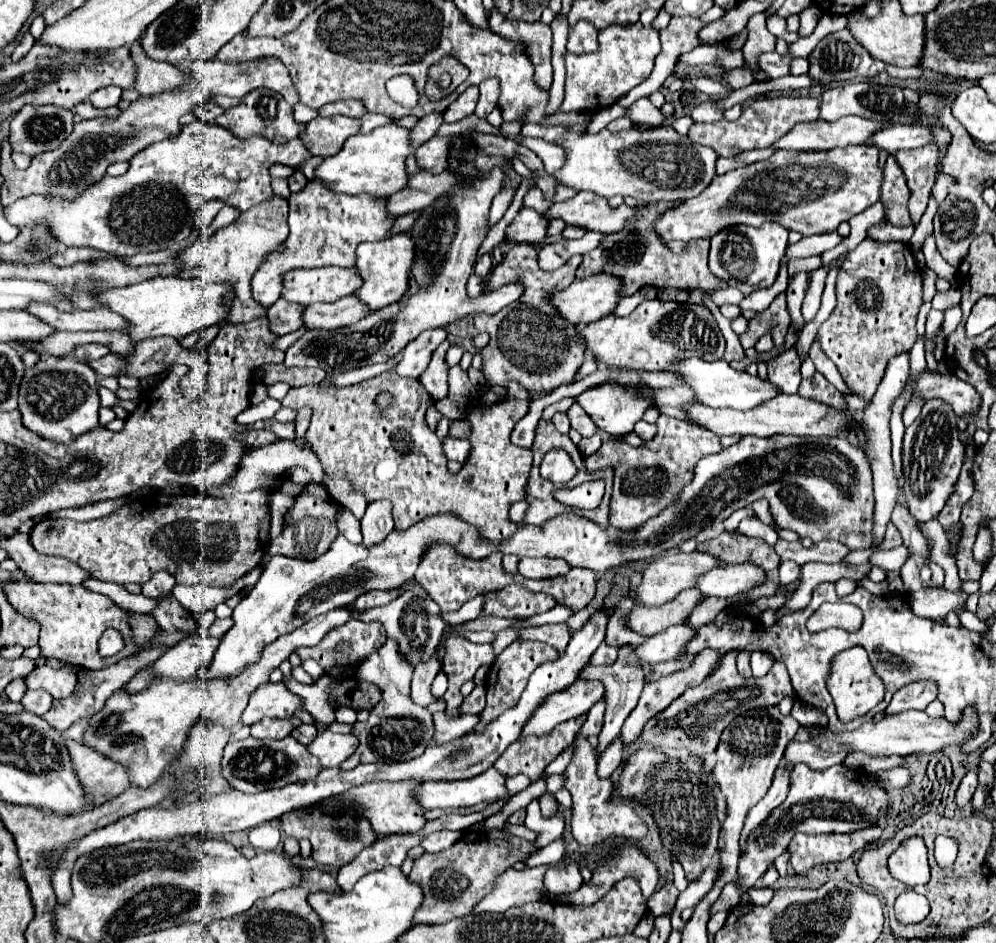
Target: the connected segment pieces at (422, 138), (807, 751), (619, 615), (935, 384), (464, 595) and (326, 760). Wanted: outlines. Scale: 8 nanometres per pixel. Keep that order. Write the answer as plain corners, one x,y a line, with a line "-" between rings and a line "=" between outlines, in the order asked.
426,115
422,117
410,131
410,145
416,149
420,143
426,143
434,137
436,129
442,125
442,115
=
792,741
786,751
784,751
784,763
782,765
796,765
796,763
806,763
814,771
824,771
832,765
838,765
846,759
848,753
828,753
818,749
812,741
=
628,595
620,600
612,617
608,619
608,625
606,625
606,635
604,635
606,645
614,645
614,647
634,645
637,647
648,639
648,637
642,637
626,627
626,615
633,605
634,601
=
926,371
918,377
914,395
922,399
944,399
944,403
952,405
958,417
976,415
980,407
980,393
974,391
972,385
956,379
956,375
940,375
=
434,543
432,547
428,547
428,551
424,551
424,555
420,559
420,565
416,571
416,581
440,605
442,612
449,613
452,609
460,609
468,599
476,597
478,593
496,591
496,589
506,587
508,583
514,583
514,575
504,571
500,553
492,553
484,559
470,559
470,557
460,555
450,545
=
332,731
318,733
316,739
308,745
308,751
320,759
322,767
338,767
344,759
348,759
358,747
358,739
354,735
336,735

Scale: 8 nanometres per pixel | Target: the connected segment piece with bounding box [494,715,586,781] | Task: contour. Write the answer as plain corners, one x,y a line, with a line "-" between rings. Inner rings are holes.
584,715
572,721
560,723
552,733
544,737
520,737
518,741
508,745
508,751
494,763
494,767
502,775
524,773
532,781
540,777
544,767
552,763
576,737
578,729
584,723

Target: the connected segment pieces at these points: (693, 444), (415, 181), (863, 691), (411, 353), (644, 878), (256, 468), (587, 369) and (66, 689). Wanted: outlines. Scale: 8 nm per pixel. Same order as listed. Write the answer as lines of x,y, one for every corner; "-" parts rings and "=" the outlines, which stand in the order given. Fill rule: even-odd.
660,415
658,435
646,441
642,447
632,447
624,441
604,441
602,447
586,457
584,467
588,473
598,469
614,469
614,491
610,501
610,523
622,531
632,531
650,517
656,517
664,507
668,507
682,487
692,479
694,465
710,453
722,449
720,437
712,431
686,423
676,417
=
442,171
440,175
432,173
416,173
408,177
408,187
404,191
398,191
396,195
386,197
388,213
390,215
406,215
412,211
422,211
426,205
436,201
442,193
450,191
456,185
458,177
450,171
=
852,647
832,657
832,667
828,675
828,691
834,699
840,721
852,721
860,715
866,715
872,707
876,707
884,699
885,695
882,679
876,675
876,671
872,671
868,655
862,647
=
442,329
424,331
418,339
414,339
412,343
408,343
408,347
402,351
402,357
400,357
398,365
394,367
394,371
400,377
418,379
424,373
424,369
428,367
432,351
440,343
442,343
=
628,841
614,843
612,849
606,851
604,855
598,855
594,863
596,863
596,867
592,869
592,879
590,879
590,881
584,881
578,891
574,891
572,895
552,895
552,893
544,891
544,897
546,897
548,901
558,899
560,903
592,905
592,903
596,903
598,899
602,899
602,895
608,893
610,887
612,887
616,881
620,881
620,879
624,879
624,877
634,877
634,879
638,879
644,897
650,897
650,895
656,891
656,885
658,885
658,879
660,879
660,873
658,873
658,869
656,869
656,865
648,859
648,855
646,855
640,847
636,847
636,845
628,843
=
276,441
270,445
264,445
260,449
252,449
244,455
244,459
238,465
236,475
232,475
224,489
230,489
232,493
250,493
250,475
252,473
280,473
284,475
292,467
306,467
310,471
313,483
323,487
329,494
327,485
322,481
322,465
316,455
312,455
308,449
298,447
294,441
=
589,353
589,357
585,357
582,366
578,370
572,383
581,380
585,376
592,373
594,370
596,371
598,369
598,366
599,366
599,363
596,363
596,361
594,361
594,358
592,357
591,353
=
36,667
28,677
26,685
28,689
44,689
52,695
52,699
64,699
66,695
72,695
78,685
78,671
76,667

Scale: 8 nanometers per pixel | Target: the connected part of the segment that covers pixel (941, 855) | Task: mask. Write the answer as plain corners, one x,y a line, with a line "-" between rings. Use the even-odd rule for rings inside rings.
938,836
935,839
934,856
942,868
952,866
956,860
958,845
952,838

